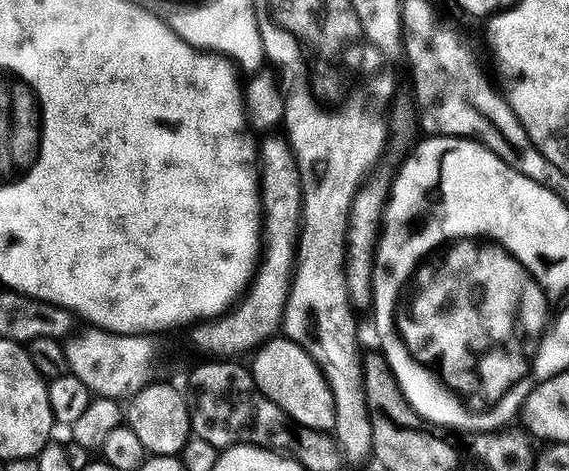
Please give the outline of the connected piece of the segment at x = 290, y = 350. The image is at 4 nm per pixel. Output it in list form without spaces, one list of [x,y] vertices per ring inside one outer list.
[[[275,335],[266,344],[259,345],[253,357],[254,388],[260,390],[269,401],[276,403],[276,407],[284,410],[293,424],[303,425],[309,429],[333,430],[332,391],[324,375],[318,370],[318,364],[308,355],[308,351],[301,349],[295,341],[285,335]]]

